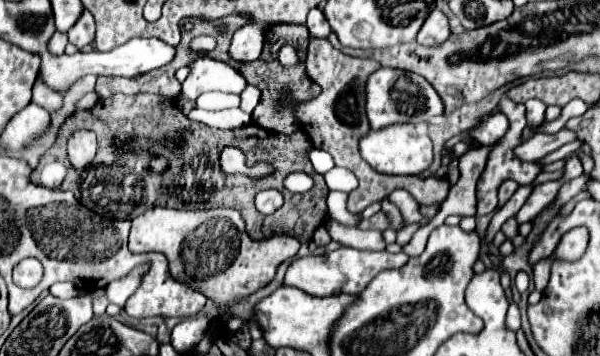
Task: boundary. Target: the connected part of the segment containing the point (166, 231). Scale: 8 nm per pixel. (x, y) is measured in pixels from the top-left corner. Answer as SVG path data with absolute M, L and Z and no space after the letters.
M227 207L203 211L147 209L133 219L129 235L131 253L163 253L169 261L169 271L177 281L201 291L219 305L231 305L267 285L275 277L279 263L295 257L299 247L299 239L285 233L273 235L267 241L251 239L241 215Z

